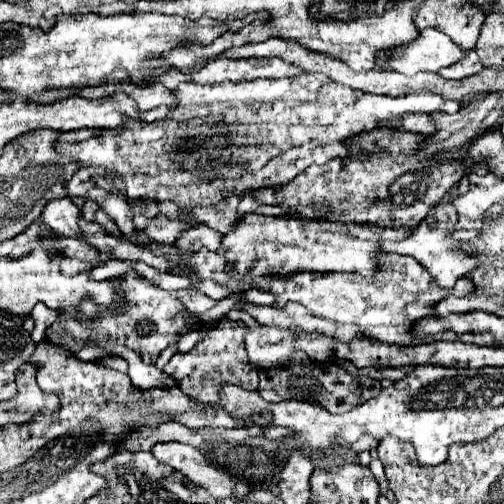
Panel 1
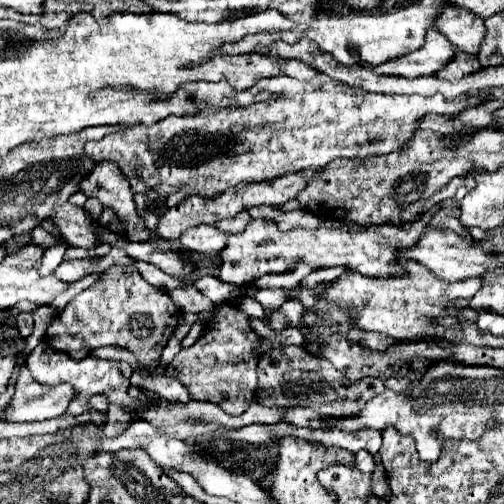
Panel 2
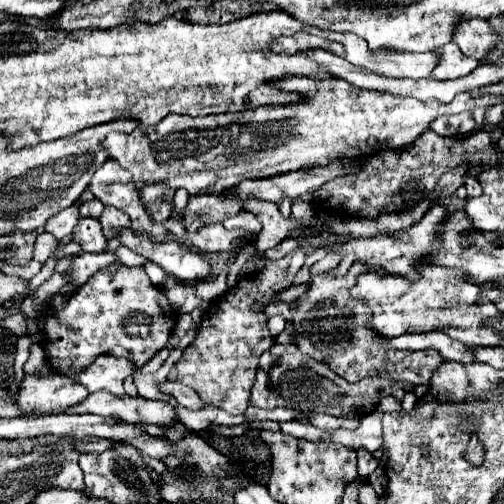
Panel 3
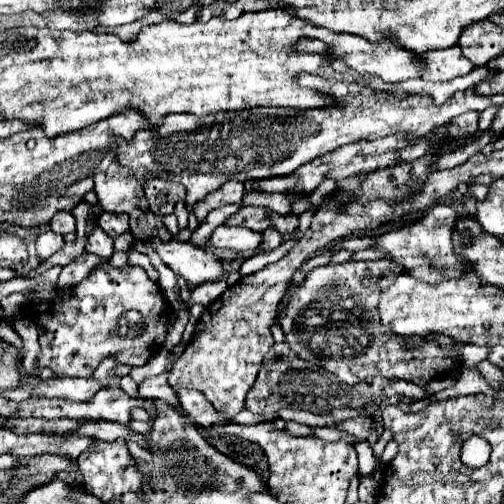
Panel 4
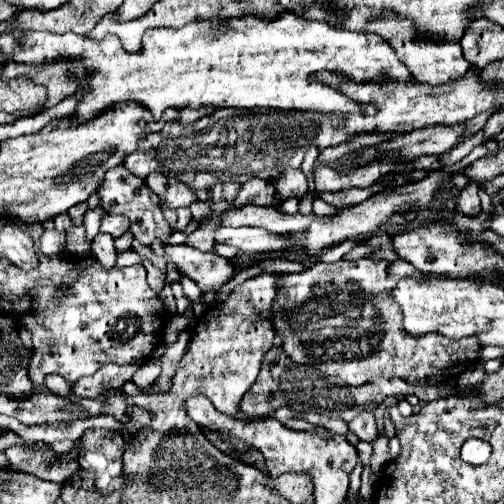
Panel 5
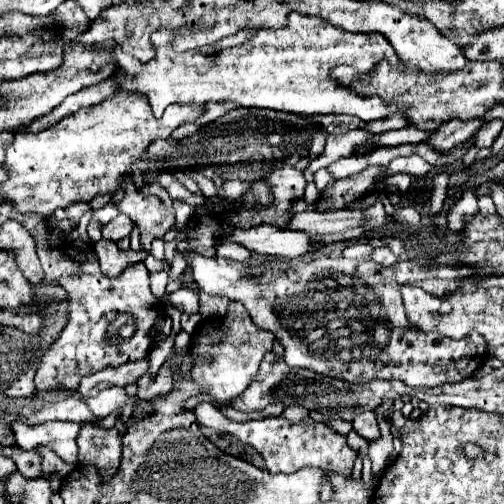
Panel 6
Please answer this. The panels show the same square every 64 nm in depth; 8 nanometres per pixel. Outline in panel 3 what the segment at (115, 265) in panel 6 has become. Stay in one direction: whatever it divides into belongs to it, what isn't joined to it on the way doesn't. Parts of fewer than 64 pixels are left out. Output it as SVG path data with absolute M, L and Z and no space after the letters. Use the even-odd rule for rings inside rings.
M78 218L76 228L72 230L72 240L82 246L84 252L104 252L106 236L102 234L100 222L96 218Z

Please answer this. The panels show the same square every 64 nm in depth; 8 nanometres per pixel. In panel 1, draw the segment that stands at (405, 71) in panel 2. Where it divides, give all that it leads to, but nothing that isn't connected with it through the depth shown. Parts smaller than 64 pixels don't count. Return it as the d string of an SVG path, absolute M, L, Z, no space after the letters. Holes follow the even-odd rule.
M426 28L416 40L412 40L398 60L392 60L388 68L412 76L416 72L438 72L444 66L450 66L466 56L466 50L452 42L446 34Z

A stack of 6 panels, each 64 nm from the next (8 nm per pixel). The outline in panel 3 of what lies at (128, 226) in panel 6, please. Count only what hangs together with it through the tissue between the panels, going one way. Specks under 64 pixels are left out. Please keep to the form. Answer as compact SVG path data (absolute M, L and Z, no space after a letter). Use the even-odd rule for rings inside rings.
M106 206L104 212L102 212L102 216L100 216L100 224L102 224L104 236L112 238L114 232L116 232L116 228L128 228L130 226L130 218L124 212L120 212L118 208Z

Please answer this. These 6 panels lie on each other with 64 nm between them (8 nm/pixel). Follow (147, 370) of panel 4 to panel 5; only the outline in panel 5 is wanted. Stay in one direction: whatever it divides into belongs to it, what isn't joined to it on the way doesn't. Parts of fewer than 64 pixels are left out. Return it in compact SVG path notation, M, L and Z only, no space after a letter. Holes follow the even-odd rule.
M161 359L150 360L142 364L132 377L134 384L140 388L154 383L161 372Z

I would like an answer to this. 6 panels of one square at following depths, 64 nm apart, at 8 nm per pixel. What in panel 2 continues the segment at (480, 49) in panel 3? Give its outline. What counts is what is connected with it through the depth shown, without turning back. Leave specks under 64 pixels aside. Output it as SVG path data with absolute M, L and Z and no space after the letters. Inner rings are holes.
M448 4L440 10L440 16L434 18L436 28L452 42L452 46L468 52L478 54L476 42L484 38L484 20L466 8L458 8L454 4Z

